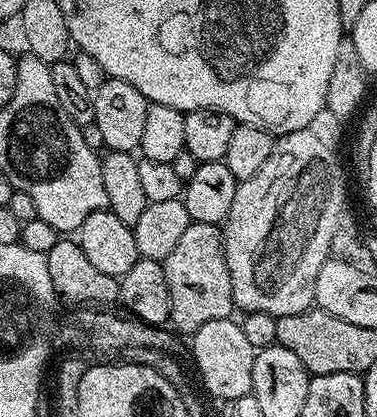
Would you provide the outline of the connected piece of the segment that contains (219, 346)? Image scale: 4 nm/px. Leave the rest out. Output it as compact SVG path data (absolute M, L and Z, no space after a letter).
M236 318L207 321L207 325L199 325L199 329L192 332L193 359L197 362L197 371L201 374L201 383L217 399L221 401L237 401L250 394L253 390L251 369L255 348L247 342L240 322Z

